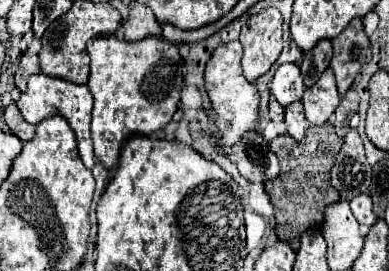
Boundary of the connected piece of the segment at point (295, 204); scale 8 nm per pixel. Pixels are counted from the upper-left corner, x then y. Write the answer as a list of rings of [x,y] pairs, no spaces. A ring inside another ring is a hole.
[[[331,123],[311,125],[303,141],[291,139],[291,135],[279,135],[269,143],[269,149],[277,155],[281,171],[277,179],[263,183],[271,203],[275,207],[275,231],[279,239],[287,241],[295,251],[299,249],[299,239],[307,229],[319,229],[323,225],[325,205],[339,199],[339,193],[329,183],[329,171],[335,163],[343,139],[337,137]]]

